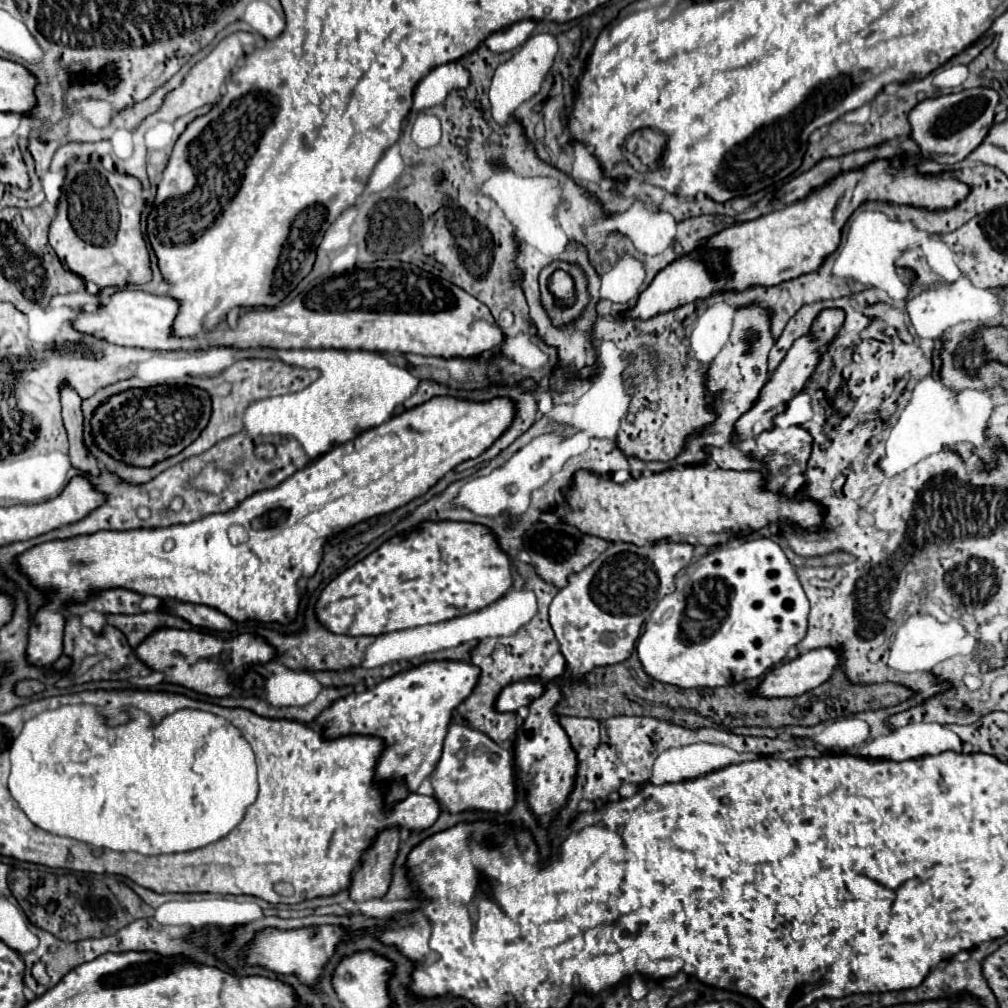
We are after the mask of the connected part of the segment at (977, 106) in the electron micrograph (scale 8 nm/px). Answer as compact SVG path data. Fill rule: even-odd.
M983 87L963 89L959 93L925 99L909 113L909 121L913 127L911 137L921 147L923 157L939 161L939 163L959 163L987 135L989 127L993 125L997 103L999 103L999 93L995 93L993 89L983 89Z

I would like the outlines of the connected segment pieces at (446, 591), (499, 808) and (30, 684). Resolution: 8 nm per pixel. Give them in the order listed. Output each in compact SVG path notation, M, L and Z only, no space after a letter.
M437 521L423 523L421 531L413 531L405 537L395 537L383 543L377 551L345 569L335 577L321 593L317 601L319 621L333 633L343 635L383 635L421 625L447 621L459 615L479 611L507 593L513 583L513 569L509 557L497 547L491 533L473 523Z
M451 723L443 755L431 773L431 785L437 801L451 813L461 813L467 809L477 811L493 811L507 813L515 805L515 783L511 771L513 755L509 749L503 749L495 741L491 741L485 733L475 731L465 723Z
M21 679L21 681L15 683L13 691L15 691L15 695L19 695L19 697L31 697L31 695L43 691L43 683L33 681L33 679Z

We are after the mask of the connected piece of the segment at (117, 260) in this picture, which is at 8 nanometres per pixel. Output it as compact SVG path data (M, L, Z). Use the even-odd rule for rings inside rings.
M97 159L79 163L75 161L67 167L67 177L63 185L63 195L57 207L57 217L49 229L49 243L57 257L67 265L67 269L85 281L95 283L99 289L125 285L143 285L153 279L149 251L141 233L141 211L145 201L141 197L141 183L135 177L119 175L117 171L105 171Z

